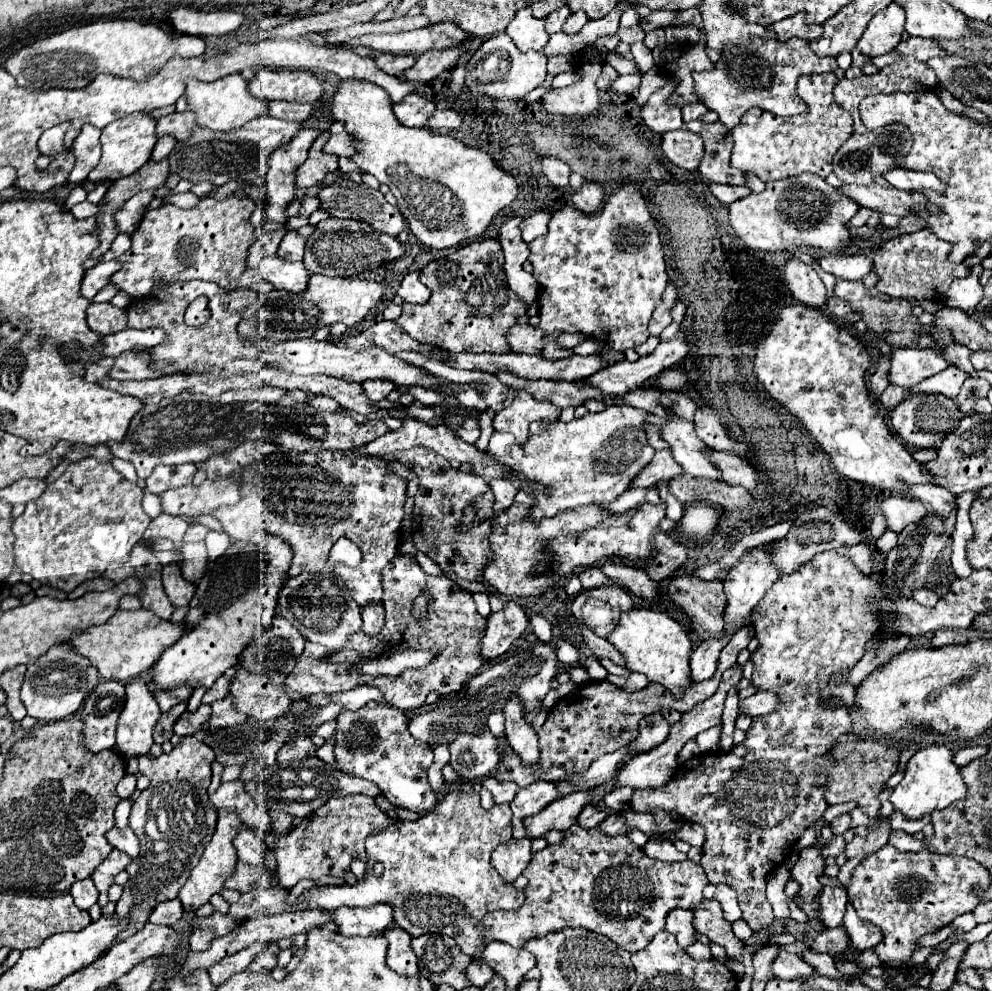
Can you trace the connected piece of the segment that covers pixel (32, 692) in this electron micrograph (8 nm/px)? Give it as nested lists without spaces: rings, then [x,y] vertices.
[[[51,646],[33,666],[25,672],[25,682],[21,688],[21,700],[27,708],[27,714],[41,720],[53,722],[61,720],[79,710],[85,696],[99,684],[101,676],[97,668],[89,666],[89,660],[81,658],[69,646]]]

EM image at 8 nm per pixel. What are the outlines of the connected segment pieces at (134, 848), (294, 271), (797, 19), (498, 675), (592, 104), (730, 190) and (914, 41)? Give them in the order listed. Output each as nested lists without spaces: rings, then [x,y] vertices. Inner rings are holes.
[[[115,826],[115,828],[111,828],[111,830],[107,832],[105,838],[109,838],[109,844],[111,844],[113,848],[129,854],[131,858],[137,858],[137,856],[139,856],[139,840],[137,840],[137,836],[133,834],[131,828],[123,828],[123,830],[121,830],[121,828]]]
[[[277,254],[263,256],[257,266],[257,272],[277,290],[287,292],[303,292],[309,282],[309,272],[305,270],[303,262],[289,262],[285,258],[279,258]]]
[[[795,14],[791,18],[775,22],[773,30],[777,32],[777,40],[783,40],[783,42],[789,38],[813,40],[813,38],[821,36],[821,26],[819,24],[805,24],[805,14]]]
[[[537,642],[531,652],[527,650],[519,650],[515,656],[489,666],[485,672],[473,676],[469,680],[467,692],[461,692],[455,696],[455,700],[451,700],[451,704],[447,706],[439,706],[433,708],[429,712],[419,714],[417,718],[409,720],[409,732],[421,740],[421,742],[429,742],[429,744],[449,744],[455,740],[455,736],[459,732],[475,732],[477,724],[485,724],[487,716],[495,710],[503,710],[505,702],[513,696],[519,694],[523,698],[525,704],[525,712],[533,710],[537,706],[539,700],[543,700],[543,696],[551,690],[551,680],[555,678],[555,674],[559,672],[557,666],[557,656],[555,656],[555,648],[551,644],[543,644]]]
[[[579,62],[575,68],[581,74],[581,80],[559,90],[551,90],[541,98],[541,104],[551,114],[587,118],[599,108],[599,90],[595,86],[597,76],[601,74],[601,64],[597,62]]]
[[[709,184],[709,190],[723,204],[731,204],[731,202],[751,194],[751,190],[747,186],[727,186],[727,184]]]
[[[909,36],[907,40],[901,40],[899,46],[897,46],[897,50],[901,54],[911,54],[911,56],[923,60],[923,62],[927,62],[927,60],[931,60],[935,56],[949,56],[935,42],[925,40],[925,38],[913,38],[913,36]]]

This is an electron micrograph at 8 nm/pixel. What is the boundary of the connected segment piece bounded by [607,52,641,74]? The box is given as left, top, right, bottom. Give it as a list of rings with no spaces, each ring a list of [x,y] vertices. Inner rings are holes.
[[[607,52],[607,64],[611,64],[619,74],[629,74],[629,72],[641,72],[635,60],[625,60],[615,56],[613,52]]]

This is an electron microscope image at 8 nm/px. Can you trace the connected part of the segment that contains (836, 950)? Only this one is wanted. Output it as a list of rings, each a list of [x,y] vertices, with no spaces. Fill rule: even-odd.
[[[839,926],[839,928],[825,928],[813,940],[811,950],[813,952],[823,952],[823,954],[829,954],[829,956],[839,956],[845,950],[847,944],[849,944],[849,936],[847,936],[843,926]]]

